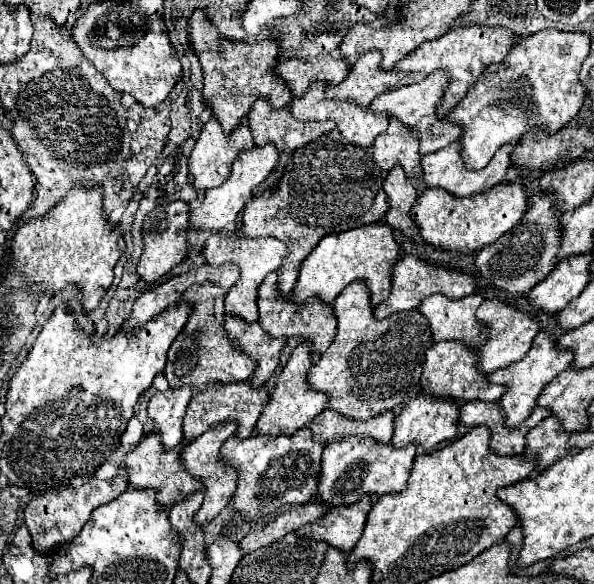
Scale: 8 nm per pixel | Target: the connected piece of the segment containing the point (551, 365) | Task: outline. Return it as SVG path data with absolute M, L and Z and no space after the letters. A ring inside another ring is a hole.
M539 332L533 340L531 350L525 354L525 358L521 358L519 362L513 362L511 366L499 368L495 370L489 380L507 386L507 392L503 394L503 398L499 400L507 418L507 428L515 428L517 424L521 424L527 416L531 416L533 408L537 406L537 398L541 394L541 390L545 388L545 384L555 378L559 372L563 372L569 364L573 362L573 354L571 350L557 350L557 340L553 340L553 336L549 332Z

